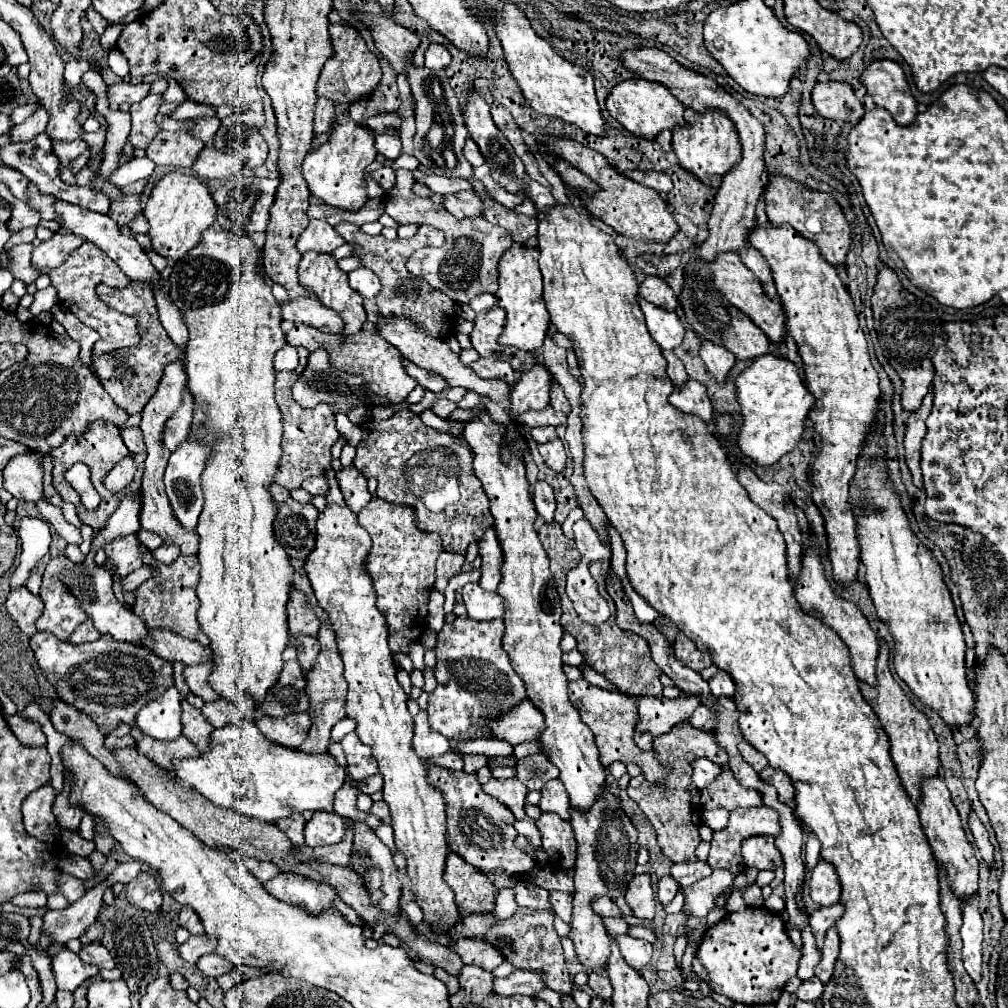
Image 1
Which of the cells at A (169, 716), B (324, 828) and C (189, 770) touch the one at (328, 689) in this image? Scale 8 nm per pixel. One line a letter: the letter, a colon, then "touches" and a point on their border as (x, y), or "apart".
A: apart
B: apart
C: touches (311, 754)

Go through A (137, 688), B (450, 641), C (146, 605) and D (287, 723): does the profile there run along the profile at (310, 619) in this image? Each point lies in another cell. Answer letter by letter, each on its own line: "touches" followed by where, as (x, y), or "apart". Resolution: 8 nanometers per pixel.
A: apart
B: apart
C: apart
D: apart

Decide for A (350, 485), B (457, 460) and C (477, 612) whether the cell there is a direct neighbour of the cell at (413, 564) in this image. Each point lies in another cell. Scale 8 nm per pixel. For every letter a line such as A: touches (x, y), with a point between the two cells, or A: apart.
A: touches (366, 505)
B: touches (436, 533)
C: apart

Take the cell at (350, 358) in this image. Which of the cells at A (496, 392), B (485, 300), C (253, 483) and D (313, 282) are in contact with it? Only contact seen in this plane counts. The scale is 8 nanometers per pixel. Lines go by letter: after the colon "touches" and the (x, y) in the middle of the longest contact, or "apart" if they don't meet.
A: touches (391, 344)
B: apart
C: touches (285, 335)
D: touches (349, 335)

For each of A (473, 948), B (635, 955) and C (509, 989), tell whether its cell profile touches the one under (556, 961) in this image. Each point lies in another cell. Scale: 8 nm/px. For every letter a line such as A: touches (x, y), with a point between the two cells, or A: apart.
A: touches (494, 947)
B: apart
C: touches (537, 972)

